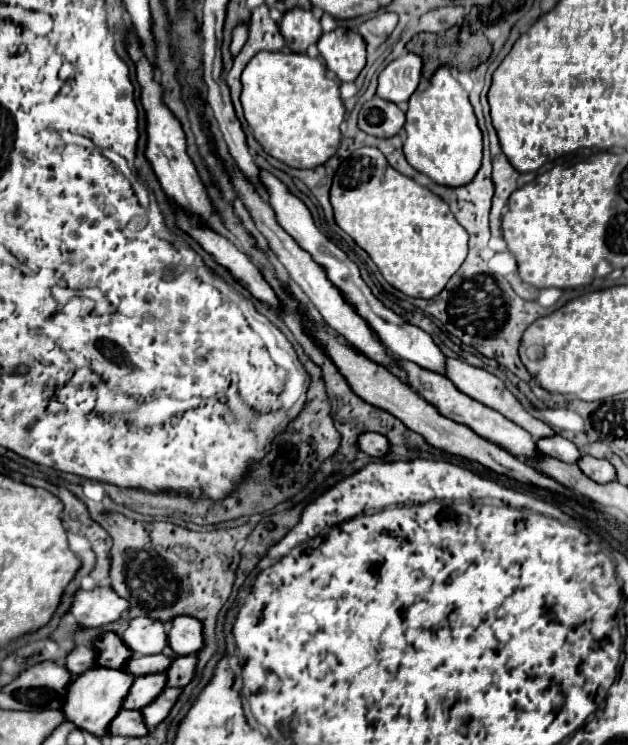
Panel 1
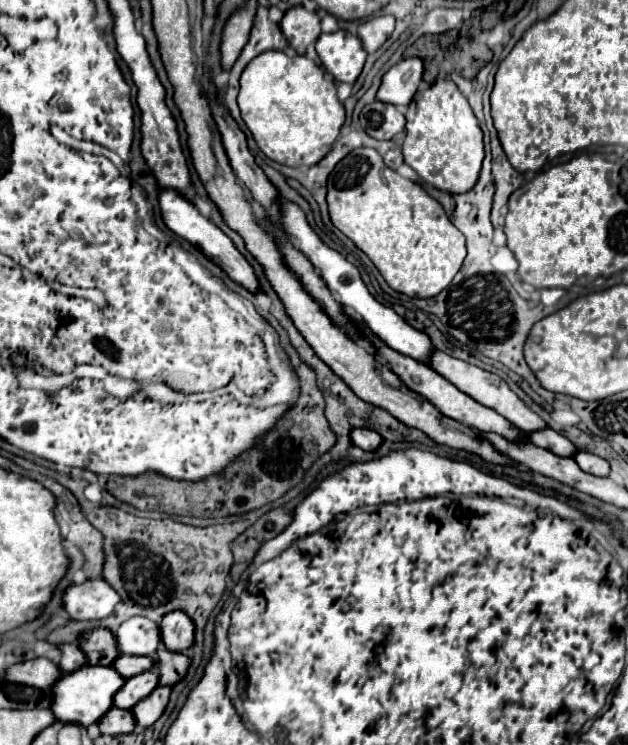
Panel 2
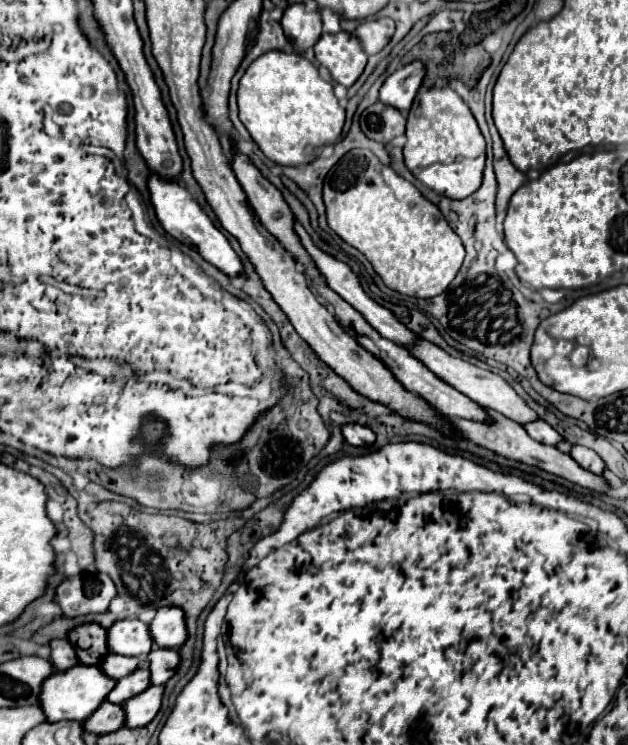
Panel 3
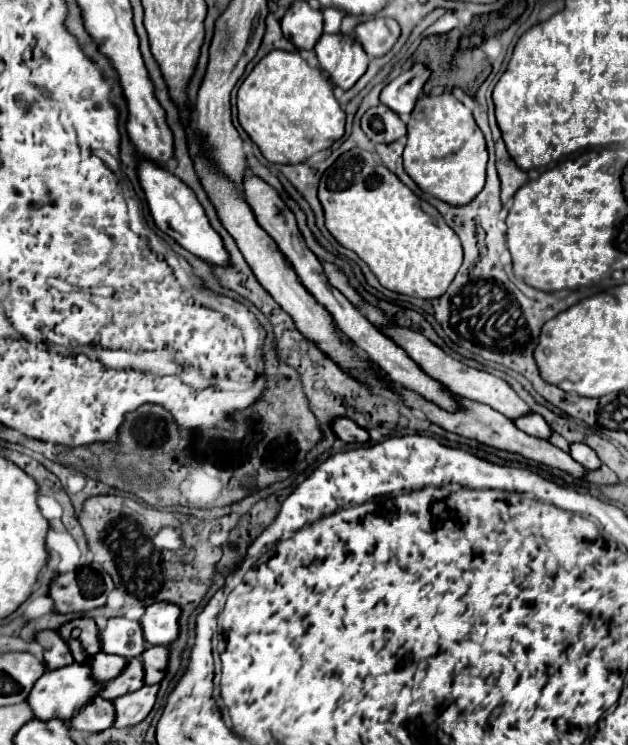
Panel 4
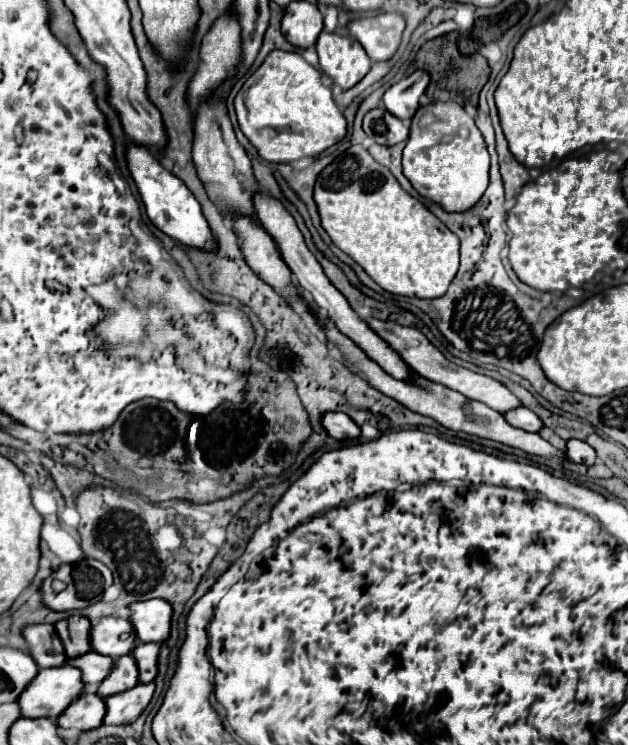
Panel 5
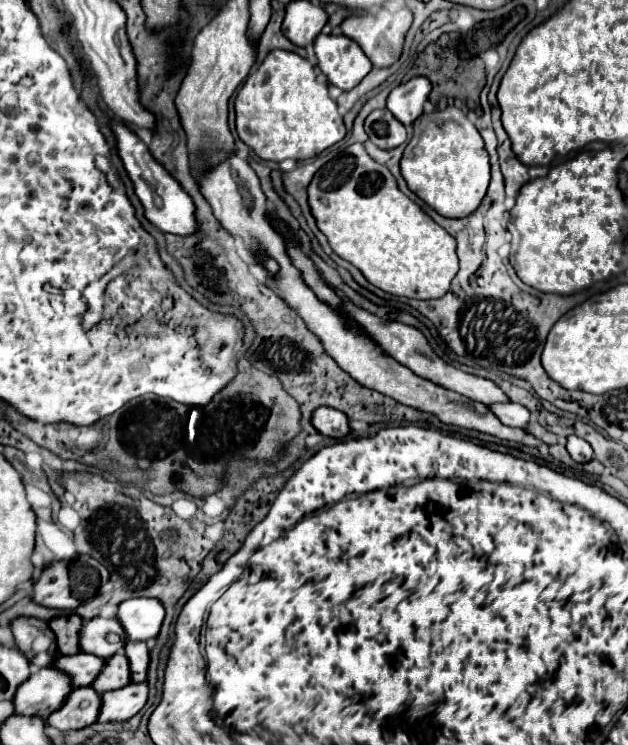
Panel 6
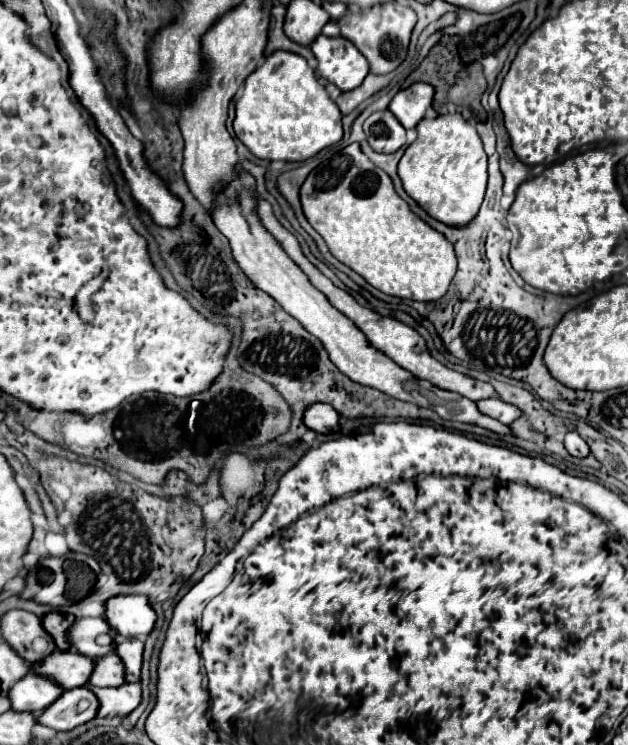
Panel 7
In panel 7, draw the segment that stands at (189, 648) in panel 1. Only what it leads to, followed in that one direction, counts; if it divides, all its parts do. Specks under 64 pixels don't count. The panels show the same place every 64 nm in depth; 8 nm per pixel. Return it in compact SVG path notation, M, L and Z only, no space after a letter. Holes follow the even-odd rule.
M114 596L106 602L106 618L122 638L136 638L154 630L156 610L146 596Z

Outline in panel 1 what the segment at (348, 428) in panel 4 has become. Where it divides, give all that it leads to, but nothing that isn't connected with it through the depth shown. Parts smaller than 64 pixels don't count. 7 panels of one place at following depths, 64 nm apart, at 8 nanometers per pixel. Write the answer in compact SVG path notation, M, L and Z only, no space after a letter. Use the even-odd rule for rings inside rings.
M368 432L368 434L364 434L364 436L360 438L360 450L366 452L368 456L384 458L384 456L388 454L388 450L390 450L390 444L388 444L388 440L386 440L384 436Z

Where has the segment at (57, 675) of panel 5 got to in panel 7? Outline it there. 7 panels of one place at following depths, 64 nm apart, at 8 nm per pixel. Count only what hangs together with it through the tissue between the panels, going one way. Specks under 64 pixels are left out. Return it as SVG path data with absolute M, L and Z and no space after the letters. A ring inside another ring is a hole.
M30 672L28 676L24 676L24 680L12 686L12 694L10 694L12 710L30 712L38 718L52 702L56 702L62 696L62 692L64 688L52 682L48 676Z

